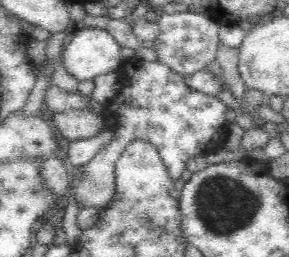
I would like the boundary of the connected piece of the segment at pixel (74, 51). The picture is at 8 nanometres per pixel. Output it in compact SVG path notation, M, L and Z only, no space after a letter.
M81 25L67 40L62 53L66 70L82 81L97 74L119 71L124 61L119 50L121 46L105 28Z

